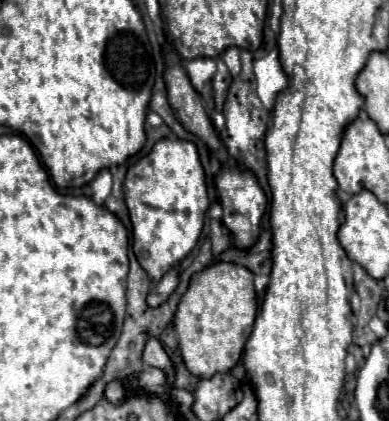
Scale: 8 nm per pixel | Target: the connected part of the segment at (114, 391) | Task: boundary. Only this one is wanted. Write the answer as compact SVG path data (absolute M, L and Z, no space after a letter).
M111 380L111 382L107 382L107 386L105 386L105 396L107 396L111 402L121 402L121 400L127 396L127 390L121 386L119 380Z

